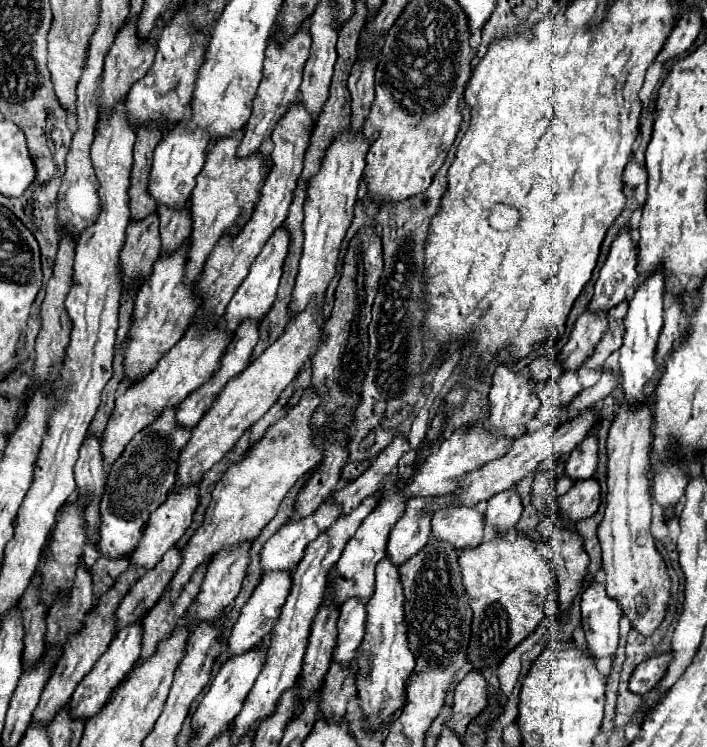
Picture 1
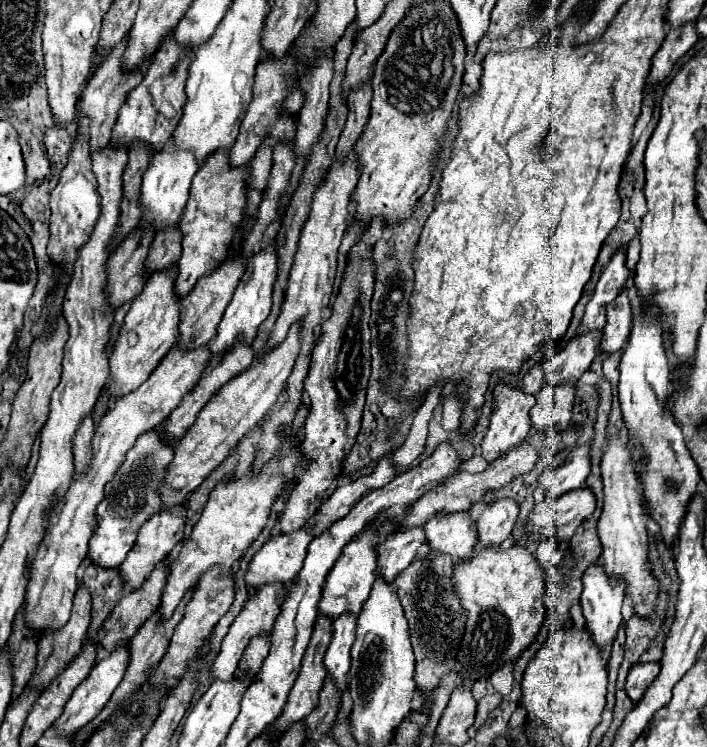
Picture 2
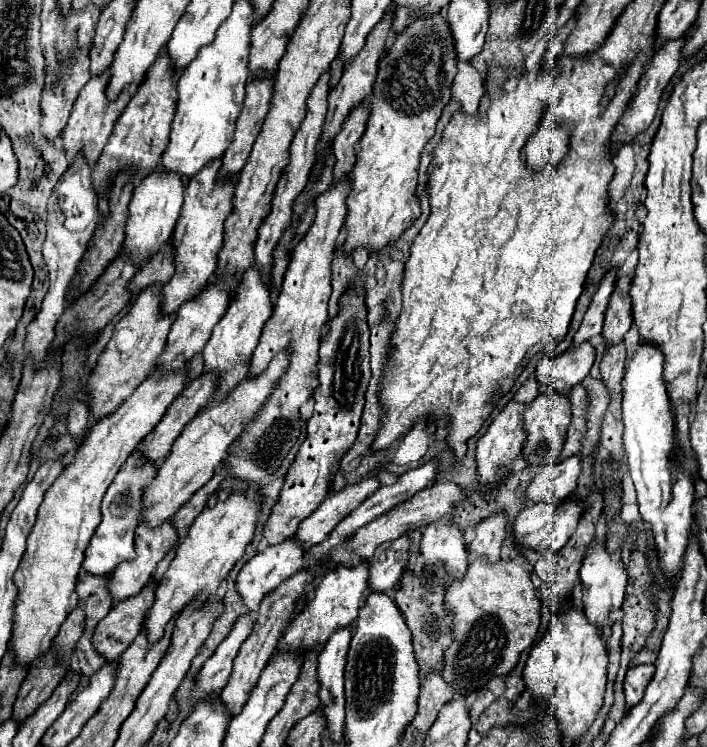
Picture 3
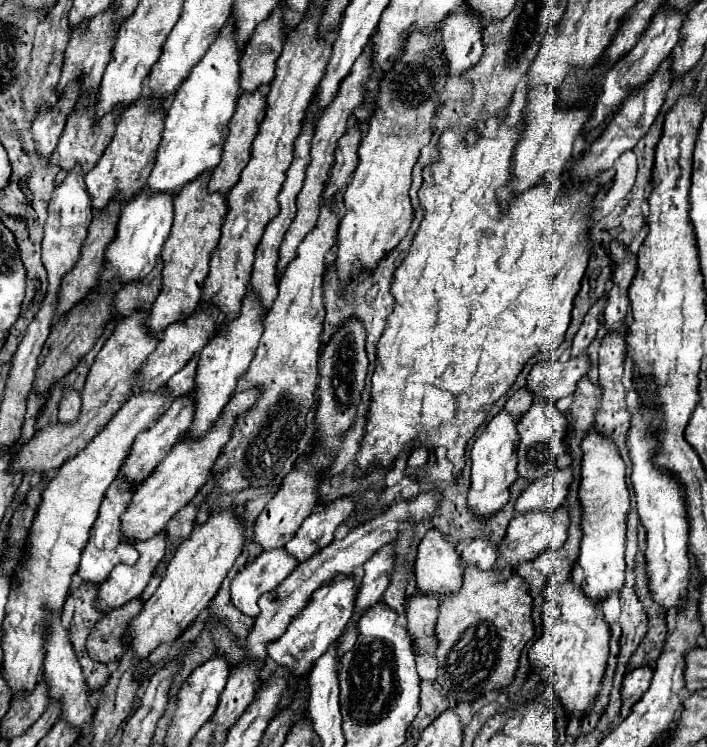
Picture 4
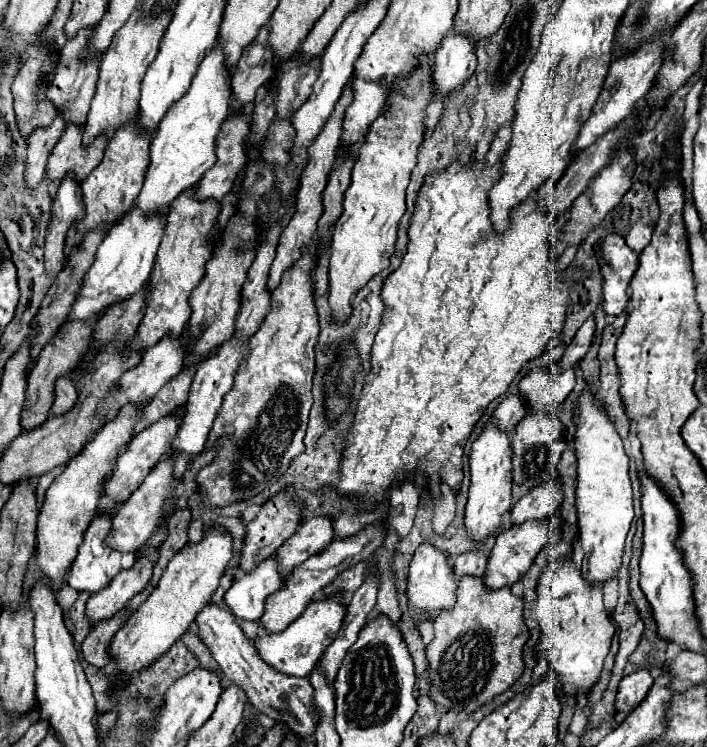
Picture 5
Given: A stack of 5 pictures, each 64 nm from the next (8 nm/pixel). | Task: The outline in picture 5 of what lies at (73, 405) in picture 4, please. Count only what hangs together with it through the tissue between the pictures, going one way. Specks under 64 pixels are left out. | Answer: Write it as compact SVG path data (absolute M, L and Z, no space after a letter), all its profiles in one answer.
M62 376L60 380L56 380L56 400L54 400L54 406L52 406L52 412L54 416L64 416L68 414L76 402L78 402L78 392L76 392L76 386L70 382L68 376Z

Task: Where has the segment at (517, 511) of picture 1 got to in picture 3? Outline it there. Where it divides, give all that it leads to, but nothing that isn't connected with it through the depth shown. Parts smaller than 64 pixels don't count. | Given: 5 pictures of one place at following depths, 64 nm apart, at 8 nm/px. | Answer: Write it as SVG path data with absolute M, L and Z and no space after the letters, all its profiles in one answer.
M498 512L484 518L476 526L476 538L468 544L468 552L476 556L486 556L488 560L498 560L500 546L508 536L508 524L510 520L506 512Z

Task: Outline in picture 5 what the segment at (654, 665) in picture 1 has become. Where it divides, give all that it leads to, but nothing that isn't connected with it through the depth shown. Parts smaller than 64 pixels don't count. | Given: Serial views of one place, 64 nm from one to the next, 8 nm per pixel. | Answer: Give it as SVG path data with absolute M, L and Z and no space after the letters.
M646 668L622 678L616 694L616 722L624 722L624 718L646 698L648 690L652 688L652 682L654 678Z

